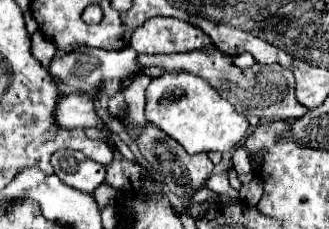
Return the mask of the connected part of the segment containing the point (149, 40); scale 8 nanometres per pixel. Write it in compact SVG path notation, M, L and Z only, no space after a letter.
M152 17L130 39L136 53L186 53L212 45L212 39L192 23L172 17Z

